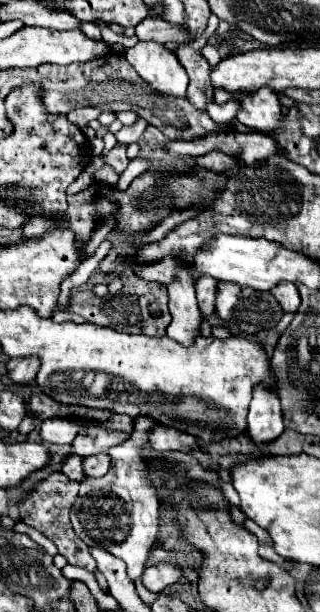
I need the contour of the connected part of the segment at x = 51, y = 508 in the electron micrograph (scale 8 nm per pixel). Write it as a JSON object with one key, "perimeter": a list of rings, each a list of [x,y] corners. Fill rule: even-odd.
{"perimeter":[[[53,471],[47,479],[39,481],[31,493],[27,493],[25,497],[19,499],[19,515],[21,515],[21,521],[25,525],[35,527],[47,539],[51,539],[57,545],[59,553],[69,561],[69,565],[83,567],[83,569],[95,573],[97,567],[95,567],[95,561],[89,553],[89,547],[75,535],[75,531],[71,527],[71,521],[69,521],[69,513],[71,513],[73,501],[77,499],[77,493],[79,493],[79,481],[69,479],[61,471]]]}

